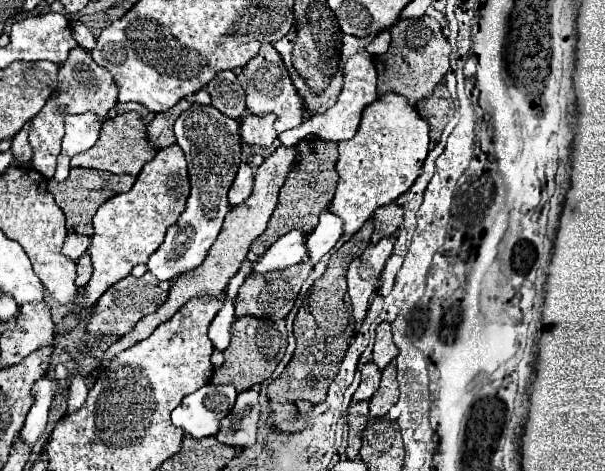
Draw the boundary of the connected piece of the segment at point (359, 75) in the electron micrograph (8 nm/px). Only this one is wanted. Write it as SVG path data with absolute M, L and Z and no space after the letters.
M361 48L357 54L349 56L345 62L345 84L343 84L343 92L337 100L337 104L333 108L329 108L325 114L313 114L313 118L307 118L301 126L283 132L279 136L279 142L285 146L293 146L311 134L317 134L317 136L321 136L321 140L331 140L331 142L349 140L359 126L363 108L369 106L371 102L375 102L375 98L377 98L377 70L373 64L373 56L365 48Z

